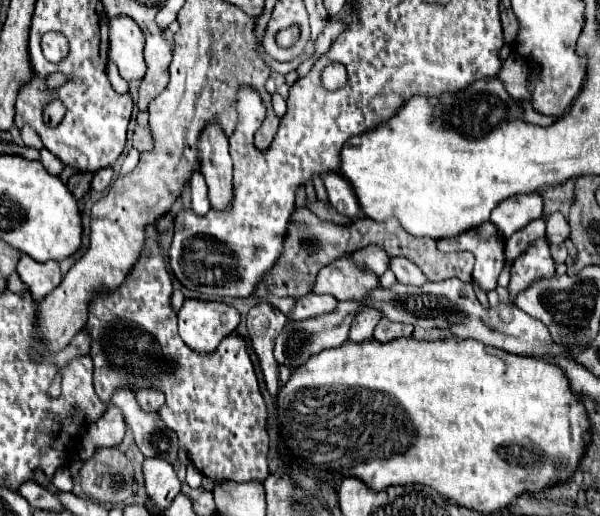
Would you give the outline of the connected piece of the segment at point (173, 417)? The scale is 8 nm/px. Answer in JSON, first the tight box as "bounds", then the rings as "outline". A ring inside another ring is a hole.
{"bounds":[84,225,270,483],"outline":[[[150,225],[146,229],[146,243],[144,243],[144,251],[138,259],[138,263],[134,265],[134,269],[130,271],[130,275],[126,277],[124,285],[120,285],[116,291],[112,293],[100,293],[92,303],[90,303],[90,315],[88,315],[88,323],[84,329],[90,331],[90,337],[92,337],[92,349],[90,349],[90,357],[94,361],[94,387],[96,387],[96,393],[102,401],[110,401],[110,393],[114,393],[114,389],[118,389],[118,385],[134,385],[134,389],[142,387],[142,385],[158,385],[164,395],[166,395],[166,403],[158,409],[158,415],[160,419],[170,427],[174,429],[174,433],[178,435],[178,443],[180,443],[180,449],[184,449],[192,461],[192,465],[208,479],[212,479],[214,483],[222,483],[222,481],[266,481],[266,477],[270,475],[268,471],[268,433],[266,433],[266,403],[260,395],[260,389],[258,389],[258,379],[256,379],[256,373],[254,373],[254,367],[252,367],[252,361],[250,361],[250,355],[246,351],[246,341],[234,333],[234,337],[226,337],[226,341],[222,341],[222,345],[218,347],[218,353],[210,353],[210,357],[202,357],[200,353],[194,353],[192,349],[188,349],[188,345],[178,337],[178,327],[176,327],[176,313],[172,311],[170,307],[170,295],[172,295],[172,279],[170,279],[170,273],[168,273],[168,267],[166,267],[166,259],[162,255],[162,247],[160,247],[160,241],[156,239],[156,231],[154,231],[154,225]]]}

